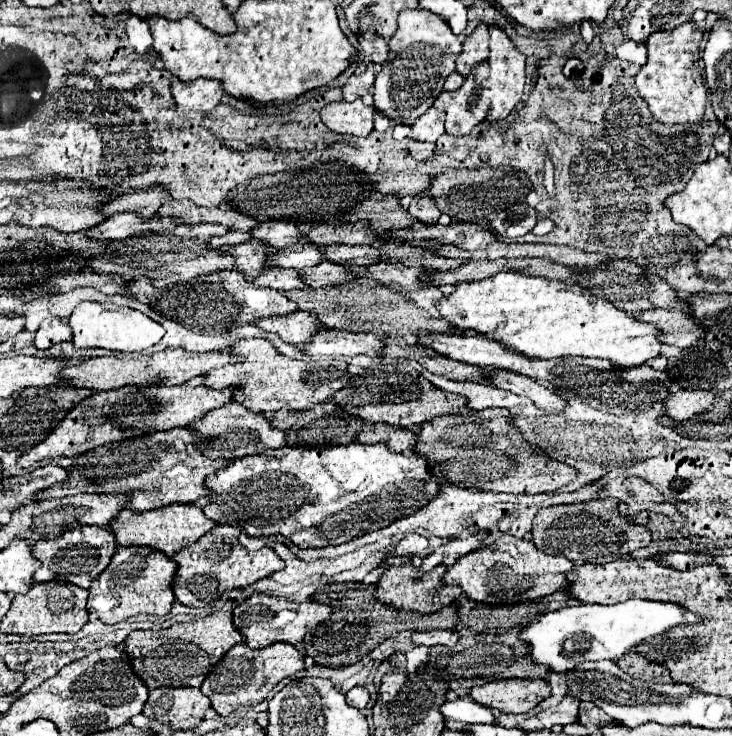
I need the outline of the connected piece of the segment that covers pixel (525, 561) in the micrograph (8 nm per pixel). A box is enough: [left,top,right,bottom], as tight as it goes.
[442,535,572,605]

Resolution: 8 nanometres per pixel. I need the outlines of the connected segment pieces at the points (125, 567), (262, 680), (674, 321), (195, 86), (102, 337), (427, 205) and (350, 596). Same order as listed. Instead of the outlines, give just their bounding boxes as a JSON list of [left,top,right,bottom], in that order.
[[88,547,176,623],[200,643,304,717],[634,309,704,349],[170,79,224,113],[68,303,164,353],[410,197,440,223],[302,583,460,667]]

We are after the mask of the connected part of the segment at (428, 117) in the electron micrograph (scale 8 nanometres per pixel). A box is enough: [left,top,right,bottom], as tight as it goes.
[410,107,446,143]

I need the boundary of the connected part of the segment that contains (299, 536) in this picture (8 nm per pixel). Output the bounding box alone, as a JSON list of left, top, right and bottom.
[202,443,438,549]

